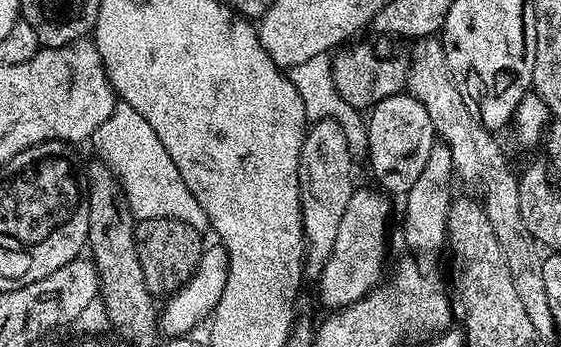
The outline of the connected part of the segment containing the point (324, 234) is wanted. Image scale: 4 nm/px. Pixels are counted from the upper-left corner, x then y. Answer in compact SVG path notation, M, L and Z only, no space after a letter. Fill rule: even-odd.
M316 120L303 138L299 160L299 194L301 195L301 223L305 246L305 269L308 274L318 275L329 259L333 247L340 244L339 232L344 232L345 222L352 208L351 166L353 160L345 134L337 122Z

